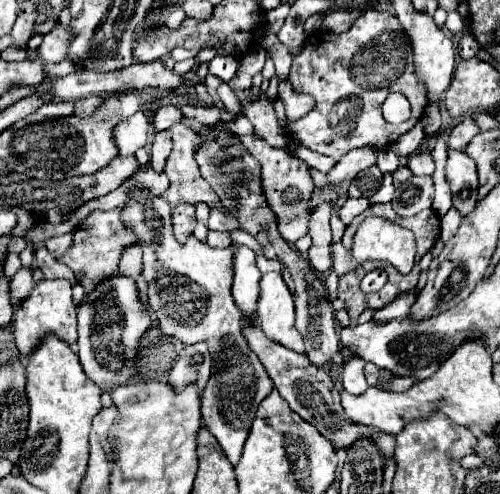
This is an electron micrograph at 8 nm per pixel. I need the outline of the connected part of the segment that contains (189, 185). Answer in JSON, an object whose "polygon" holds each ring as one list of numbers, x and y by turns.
{"polygon":[[180,122,174,124,174,126,170,128,170,132,172,132,172,136,174,136,174,148,172,148,172,154,170,154,170,158,168,158,168,162,166,162,166,168,164,168,164,172,166,172,168,180,170,180,170,188,168,188,160,198,164,198,170,206,178,206,178,204,192,204,192,206,196,206,196,204,200,204,200,202,206,202,210,208,222,208,218,194,216,194,216,192,208,186,208,182,205,182,202,178,194,158,196,150,202,146,204,140,202,140,192,128,184,126,184,124,180,124]]}

